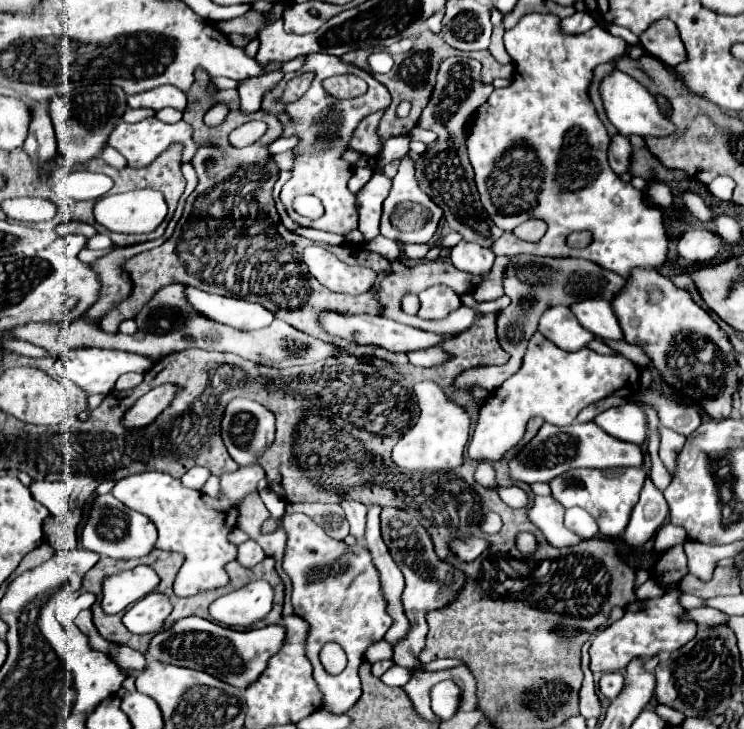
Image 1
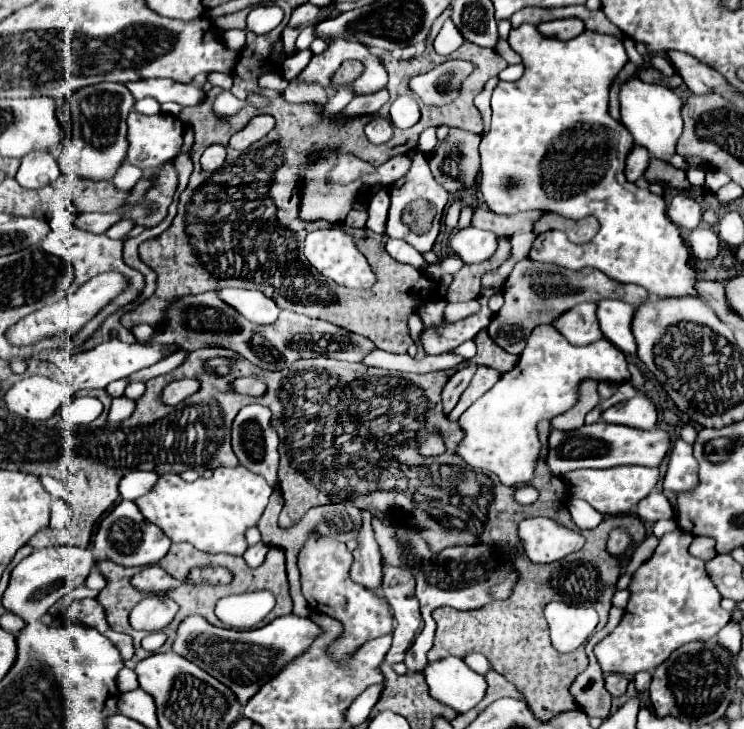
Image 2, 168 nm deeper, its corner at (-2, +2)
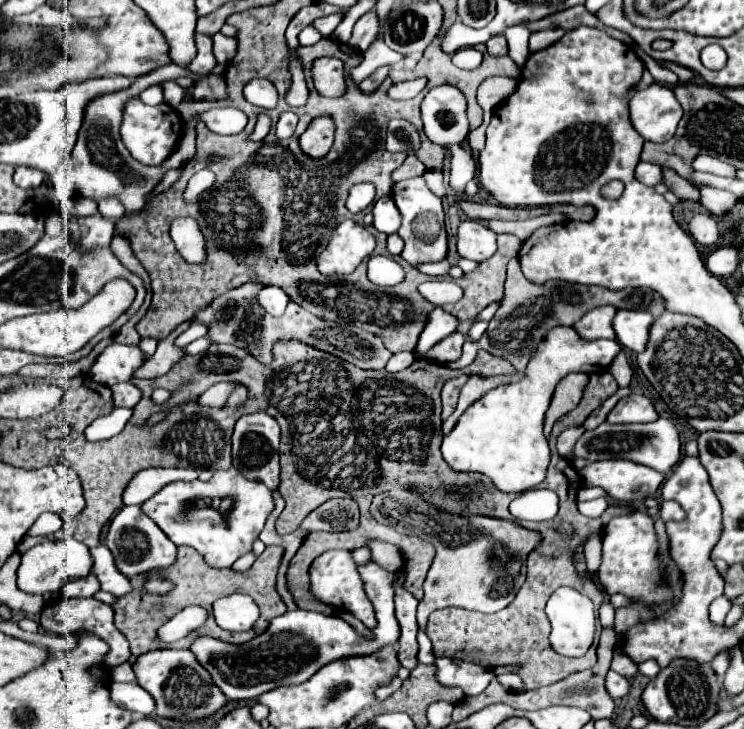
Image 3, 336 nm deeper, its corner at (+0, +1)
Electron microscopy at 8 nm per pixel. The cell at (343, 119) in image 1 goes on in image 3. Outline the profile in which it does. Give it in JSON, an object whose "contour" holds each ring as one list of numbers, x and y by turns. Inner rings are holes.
{"contour":[[373,10,373,12,363,14,355,22,355,28,353,28,353,36,349,40,349,46,353,50,357,50,357,52,365,52,369,48,369,44,375,40,375,36,377,36,377,14]]}

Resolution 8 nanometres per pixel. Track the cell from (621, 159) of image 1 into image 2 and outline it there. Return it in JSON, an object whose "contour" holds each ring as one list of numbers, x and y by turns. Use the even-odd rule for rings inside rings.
{"contour":[[633,145,627,159,625,159,625,177,631,183,635,183,643,175,647,161,649,161,649,151,641,145]]}

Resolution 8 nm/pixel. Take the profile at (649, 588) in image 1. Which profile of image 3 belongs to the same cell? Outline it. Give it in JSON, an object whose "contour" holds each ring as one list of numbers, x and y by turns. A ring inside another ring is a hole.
{"contour":[[605,602,603,606,601,606,601,610,599,610,599,622,601,622,601,626,603,628,611,628,613,626,613,618,615,618,615,608,609,604,609,602]]}

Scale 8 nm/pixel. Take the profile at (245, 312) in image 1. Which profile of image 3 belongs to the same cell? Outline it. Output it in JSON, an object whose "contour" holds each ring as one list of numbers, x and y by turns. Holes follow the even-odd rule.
{"contour":[[267,286,259,292,259,304,271,314,271,316,283,316,287,304,291,298,287,298,287,292,279,286]]}

